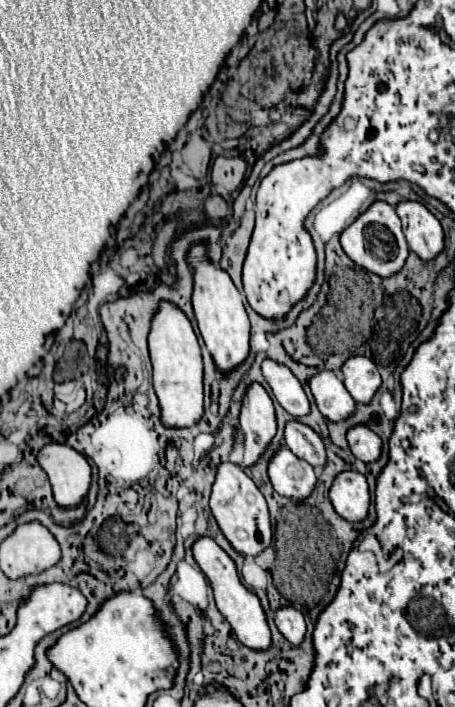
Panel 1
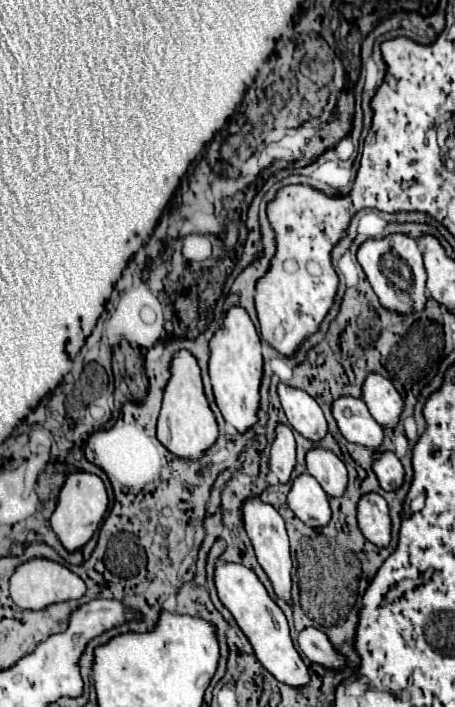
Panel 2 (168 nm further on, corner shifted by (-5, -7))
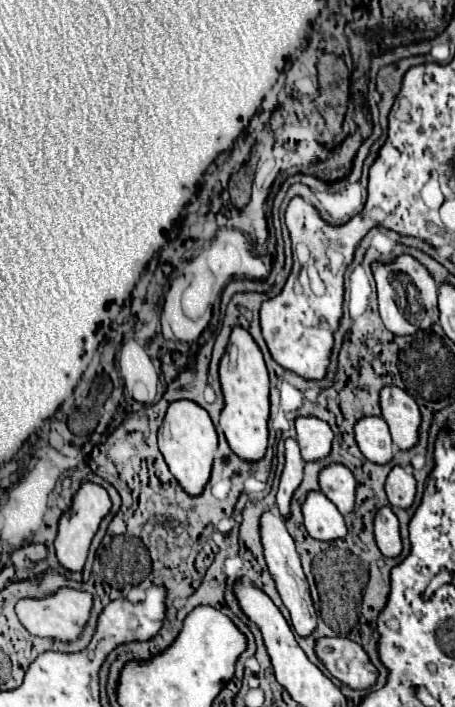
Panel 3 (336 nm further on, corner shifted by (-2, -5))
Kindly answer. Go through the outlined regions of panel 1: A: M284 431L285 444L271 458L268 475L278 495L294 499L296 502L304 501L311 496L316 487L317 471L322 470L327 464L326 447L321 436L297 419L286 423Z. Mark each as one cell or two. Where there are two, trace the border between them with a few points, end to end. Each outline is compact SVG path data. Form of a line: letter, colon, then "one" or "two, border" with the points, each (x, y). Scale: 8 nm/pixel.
A: two, border (285, 443), (293, 453), (306, 460), (316, 471)

